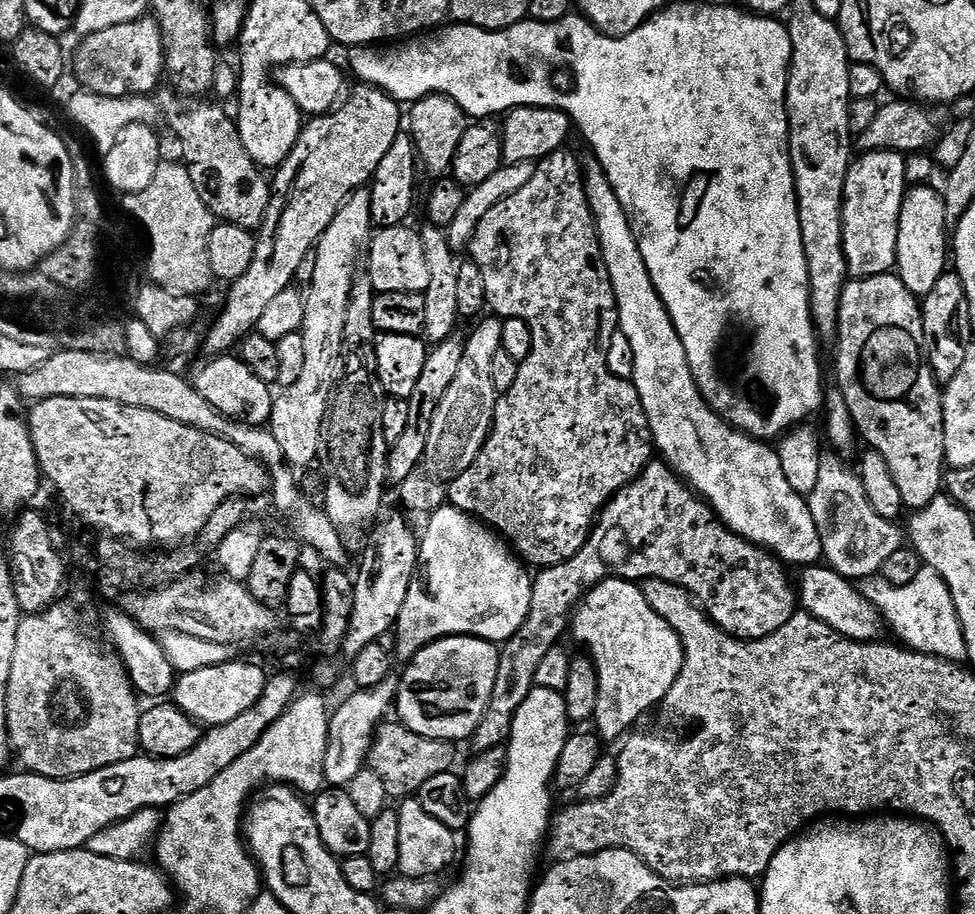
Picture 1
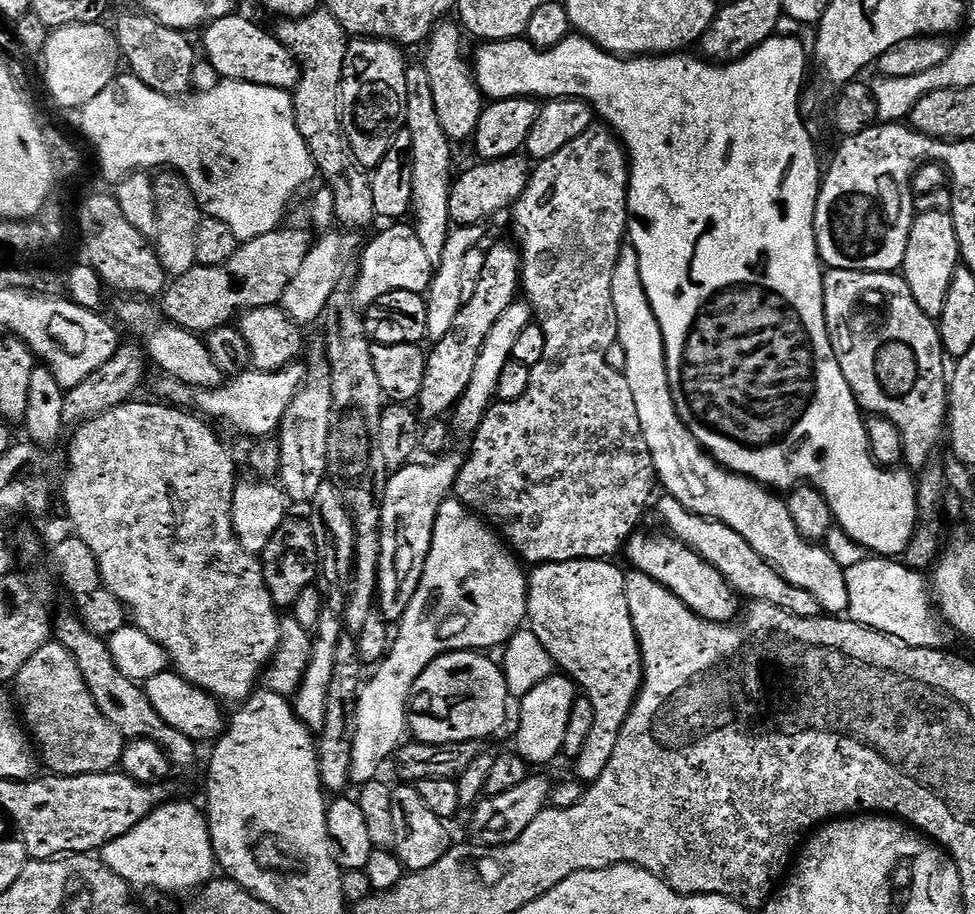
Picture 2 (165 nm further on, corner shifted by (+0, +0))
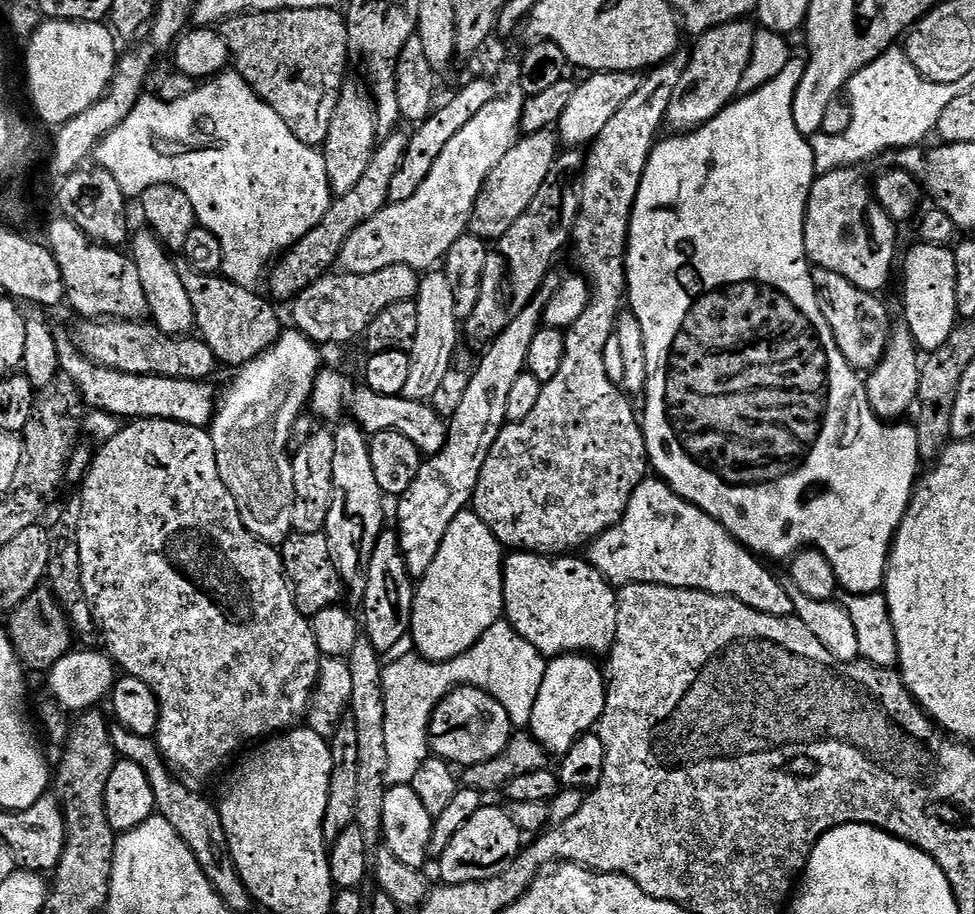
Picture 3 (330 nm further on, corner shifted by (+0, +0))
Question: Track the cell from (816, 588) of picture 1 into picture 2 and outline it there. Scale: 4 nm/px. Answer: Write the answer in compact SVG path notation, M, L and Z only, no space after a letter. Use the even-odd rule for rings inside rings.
M665 495L663 499L660 504L660 520L665 524L663 527L708 562L726 582L730 582L732 589L739 592L741 597L752 602L773 604L783 612L789 612L798 618L814 620L821 615L822 609L818 598L814 598L814 594L806 594L806 590L798 590L798 586L790 586L790 582L786 582L782 574L771 568L757 554L754 546L750 546L750 542L742 538L742 534L734 534L734 530L730 530L730 526L722 522L708 520L705 516L686 510L682 502L678 502L670 495Z

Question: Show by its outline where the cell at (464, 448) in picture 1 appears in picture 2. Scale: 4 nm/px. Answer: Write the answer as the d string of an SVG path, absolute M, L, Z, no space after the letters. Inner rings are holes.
M517 302L510 306L510 310L506 310L502 314L502 318L498 318L498 322L494 322L490 334L486 334L482 354L478 354L478 362L474 365L470 386L466 386L462 398L451 413L450 428L455 435L457 432L458 435L468 438L478 430L485 414L494 403L494 397L498 390L498 378L502 378L502 369L506 366L506 362L512 359L514 342L518 342L518 334L522 334L522 330L526 330L526 326L533 323L533 320L532 305L527 302Z

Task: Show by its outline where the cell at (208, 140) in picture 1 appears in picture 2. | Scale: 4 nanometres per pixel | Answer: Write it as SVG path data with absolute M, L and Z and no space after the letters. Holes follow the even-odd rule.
M136 12L122 17L114 27L116 47L123 63L128 63L127 71L146 82L150 90L173 98L187 97L193 91L192 75L198 59L197 45L195 48L184 32L162 26L153 16Z

